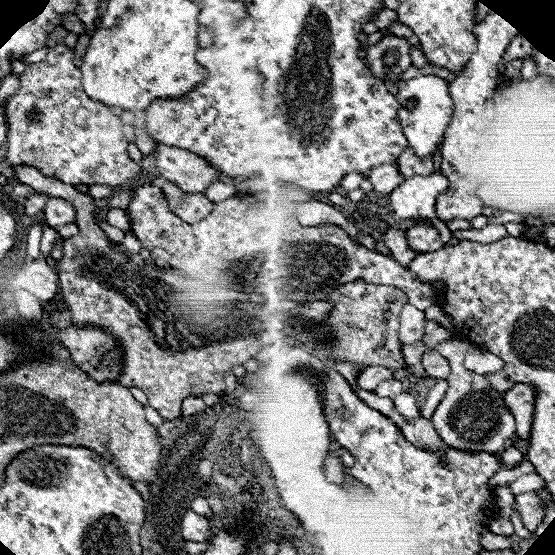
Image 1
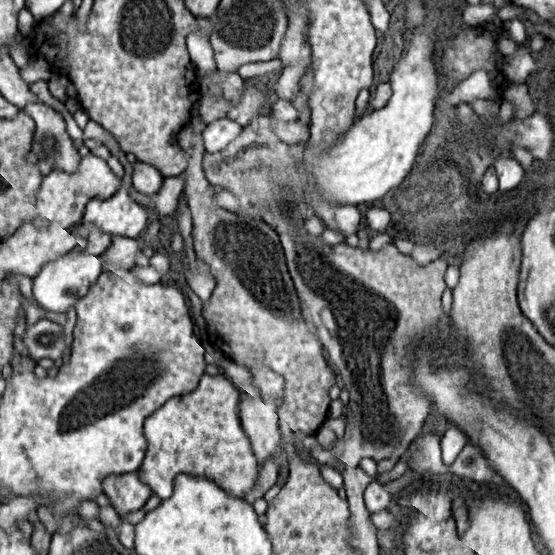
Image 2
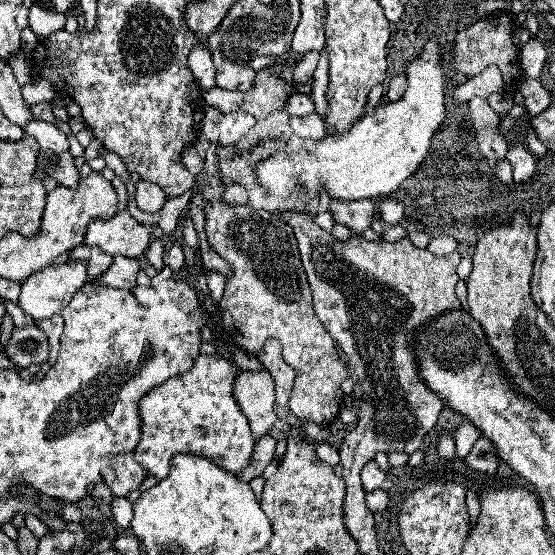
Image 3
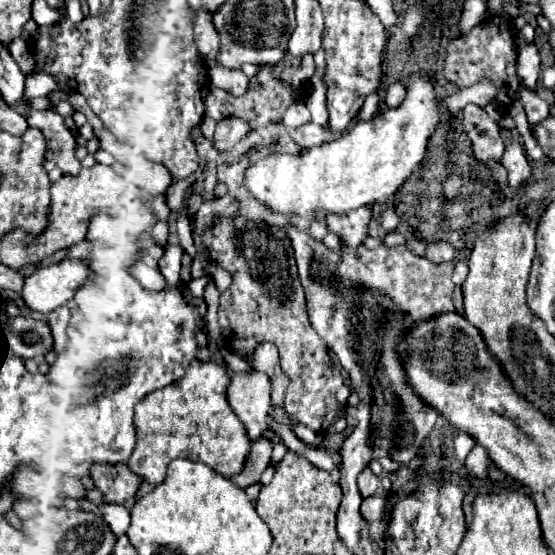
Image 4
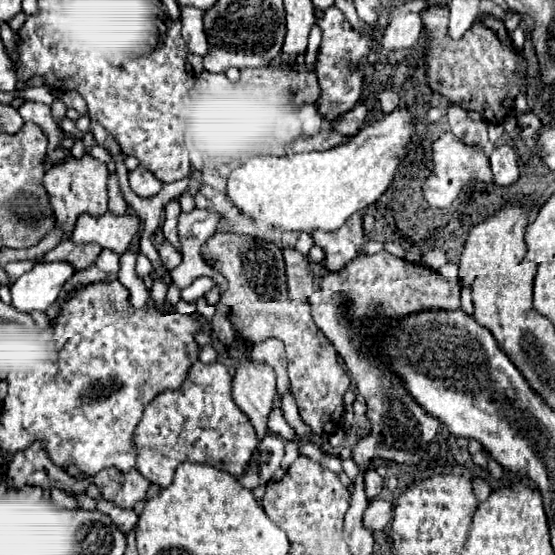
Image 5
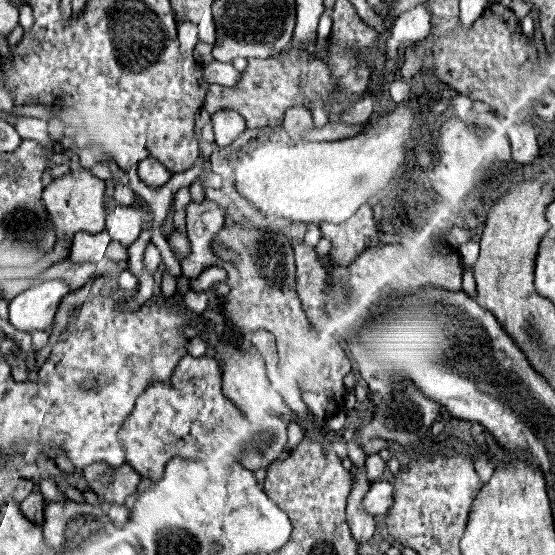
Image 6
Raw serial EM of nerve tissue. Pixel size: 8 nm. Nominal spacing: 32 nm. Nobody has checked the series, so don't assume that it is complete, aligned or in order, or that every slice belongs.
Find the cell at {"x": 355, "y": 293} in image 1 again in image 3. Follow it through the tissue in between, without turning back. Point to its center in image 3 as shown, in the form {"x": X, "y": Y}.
{"x": 237, "y": 194}

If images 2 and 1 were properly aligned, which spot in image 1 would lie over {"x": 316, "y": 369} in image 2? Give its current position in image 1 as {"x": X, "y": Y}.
{"x": 175, "y": 254}

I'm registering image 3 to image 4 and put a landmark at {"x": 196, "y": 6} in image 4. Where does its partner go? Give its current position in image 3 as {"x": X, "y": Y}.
{"x": 192, "y": 25}

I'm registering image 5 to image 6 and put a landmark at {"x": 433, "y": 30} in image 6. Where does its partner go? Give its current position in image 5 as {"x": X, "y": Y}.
{"x": 424, "y": 40}

